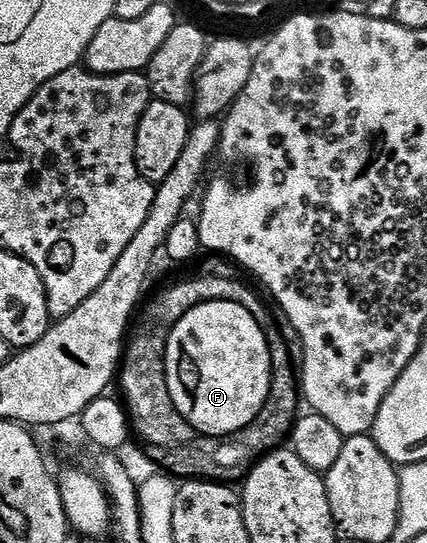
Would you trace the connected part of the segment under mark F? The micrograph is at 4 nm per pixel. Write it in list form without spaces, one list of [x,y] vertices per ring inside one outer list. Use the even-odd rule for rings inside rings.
[[[211,301],[191,309],[174,327],[164,352],[166,379],[170,399],[174,399],[177,414],[185,417],[205,438],[239,434],[241,429],[255,421],[264,409],[272,380],[272,356],[262,327],[242,307],[233,301]]]

